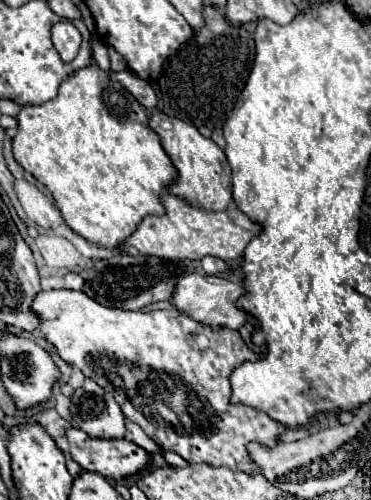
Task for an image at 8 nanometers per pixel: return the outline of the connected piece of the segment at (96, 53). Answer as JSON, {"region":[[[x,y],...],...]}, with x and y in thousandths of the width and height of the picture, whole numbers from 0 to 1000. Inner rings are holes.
{"region":[[[253,80],[253,84],[248,84],[248,116],[253,116],[253,124],[259,124],[259,128],[264,128],[275,140],[296,144],[291,104],[286,104],[286,92],[280,92],[270,80]]]}

